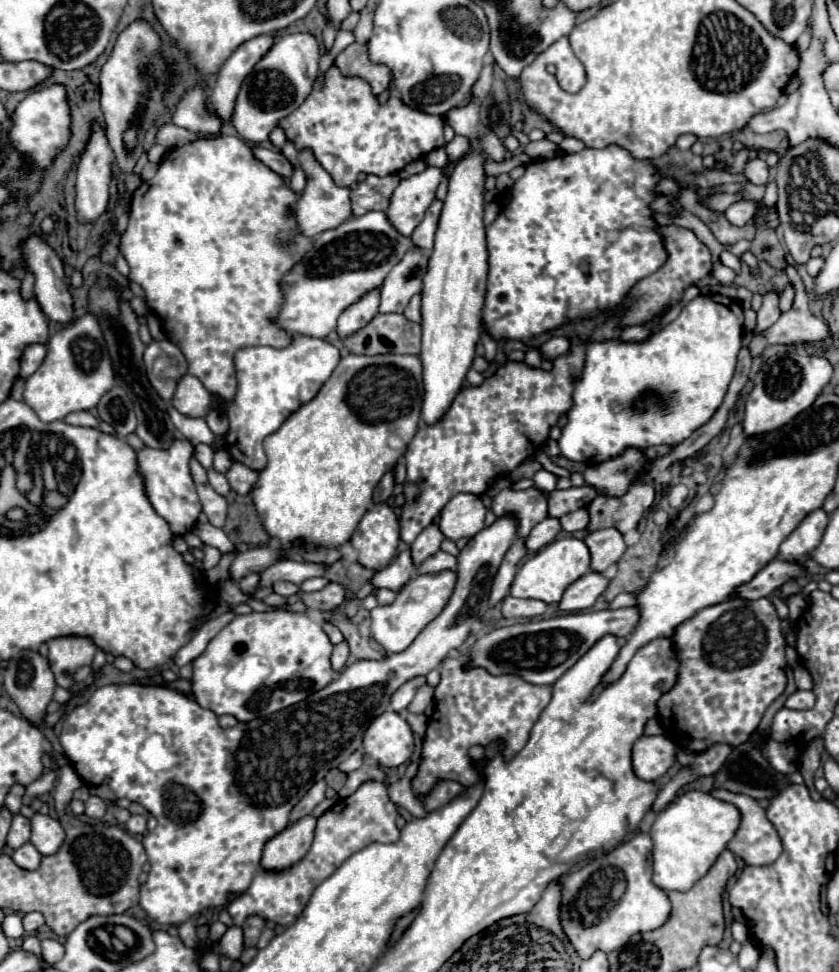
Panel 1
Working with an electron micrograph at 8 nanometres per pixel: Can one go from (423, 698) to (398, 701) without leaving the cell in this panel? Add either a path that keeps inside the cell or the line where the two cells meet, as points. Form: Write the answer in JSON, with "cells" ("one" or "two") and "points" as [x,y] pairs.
{"cells":"two","points":[[406,712],[407,705],[413,700],[419,687],[426,684]]}

